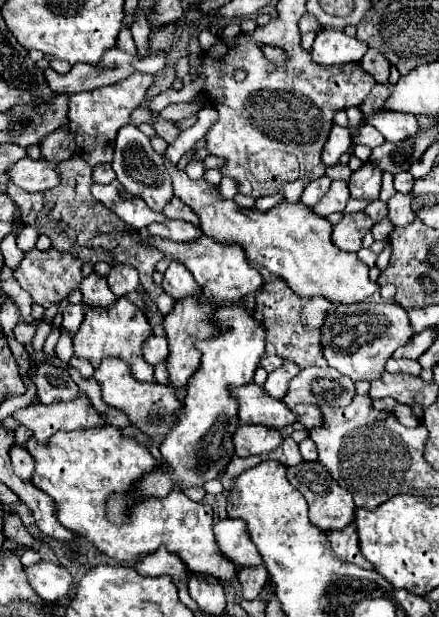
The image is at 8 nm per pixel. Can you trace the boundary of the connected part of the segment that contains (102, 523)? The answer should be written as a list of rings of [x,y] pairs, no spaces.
[[[105,425],[105,427],[97,427],[97,429],[81,429],[81,431],[59,431],[53,437],[49,437],[47,443],[39,443],[35,437],[29,437],[29,441],[25,443],[25,449],[35,457],[35,471],[31,481],[35,483],[35,487],[39,487],[41,491],[45,491],[53,501],[55,501],[55,517],[59,517],[57,521],[71,529],[73,533],[87,537],[99,551],[103,551],[105,555],[109,555],[115,561],[137,561],[137,557],[153,553],[155,549],[159,549],[161,545],[167,545],[169,551],[177,553],[181,557],[181,561],[195,573],[201,575],[209,575],[221,581],[227,581],[231,577],[237,577],[237,565],[233,565],[229,559],[225,559],[217,547],[215,535],[213,535],[213,509],[211,505],[203,505],[203,503],[195,503],[189,497],[185,497],[183,493],[171,491],[171,495],[163,497],[163,499],[145,499],[143,507],[133,507],[129,509],[129,521],[125,525],[113,525],[105,519],[105,501],[111,497],[111,493],[127,493],[133,489],[133,483],[145,475],[147,471],[155,469],[157,461],[153,459],[153,455],[139,445],[133,437],[125,437],[121,433],[119,427],[115,425]]]

